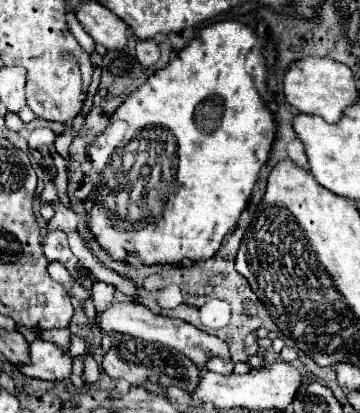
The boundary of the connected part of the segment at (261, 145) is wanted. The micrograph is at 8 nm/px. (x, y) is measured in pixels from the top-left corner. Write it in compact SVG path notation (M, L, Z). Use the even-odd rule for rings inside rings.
M223 20L223 22L215 22L215 24L203 28L199 32L199 36L193 38L189 48L183 48L163 70L153 72L145 84L141 84L135 92L131 92L127 96L127 100L109 118L109 124L103 130L103 134L99 134L95 138L95 142L89 146L91 168L85 174L87 174L87 180L93 182L93 192L85 200L85 204L89 204L87 228L93 234L93 238L97 240L97 244L105 252L109 252L115 260L123 260L123 252L137 254L139 260L147 266L151 266L151 264L173 264L175 266L175 264L181 264L183 258L189 258L193 262L209 260L219 250L225 236L233 230L241 212L247 206L247 198L257 182L261 166L267 162L267 156L269 156L269 150L271 150L271 144L275 138L275 120L263 102L263 94L267 90L267 84L265 84L267 68L265 68L265 58L261 56L263 44L265 42L255 34L253 28L249 28L237 20Z

